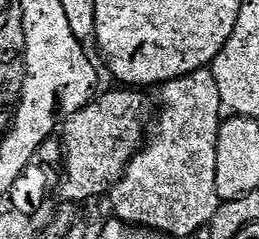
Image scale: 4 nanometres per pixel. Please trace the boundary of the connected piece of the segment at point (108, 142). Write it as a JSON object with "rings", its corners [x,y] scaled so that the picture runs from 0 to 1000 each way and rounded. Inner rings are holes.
{"rings":[[[452,377],[467,385],[405,385],[378,397],[371,410],[332,427],[305,452],[290,477],[274,477],[243,506],[243,552],[251,536],[251,770],[224,766],[212,787],[216,816],[232,824],[247,849],[293,854],[301,862],[324,858],[324,837],[359,837],[371,820],[402,824],[409,808],[432,791],[436,774],[452,766],[452,749],[483,724],[483,699],[498,690],[498,674],[514,665],[517,644],[541,623],[552,598],[552,552],[544,569],[544,515],[560,502],[560,418],[541,381],[529,377]]]}

